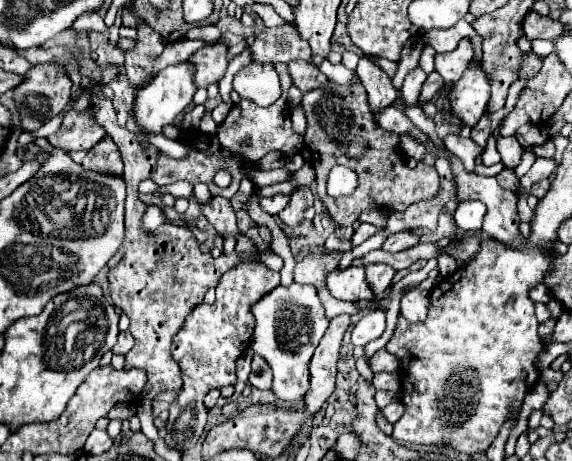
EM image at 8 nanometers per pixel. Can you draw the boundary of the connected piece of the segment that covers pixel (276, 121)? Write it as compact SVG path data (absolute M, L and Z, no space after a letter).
M284 63L275 64L275 70L280 74L280 82L282 82L282 96L272 104L272 106L266 106L266 108L260 108L250 100L242 99L238 104L232 106L232 110L228 112L228 116L224 118L224 122L218 126L218 140L224 148L228 150L240 150L242 148L242 142L244 138L248 138L250 146L248 150L244 150L244 154L252 160L252 162L258 162L262 160L268 152L282 152L286 158L292 158L294 154L300 154L302 148L304 148L304 138L298 136L292 126L290 126L290 112L288 112L288 102L286 102L286 94L288 94L288 88L292 84L292 78L288 74L287 65Z

